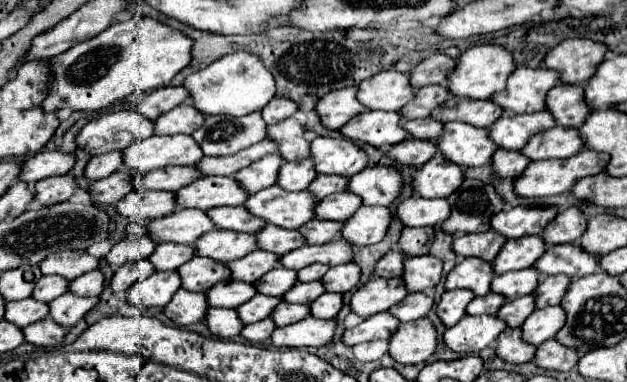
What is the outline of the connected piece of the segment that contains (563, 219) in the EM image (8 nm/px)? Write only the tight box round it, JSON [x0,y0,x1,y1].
[542,207,586,245]

